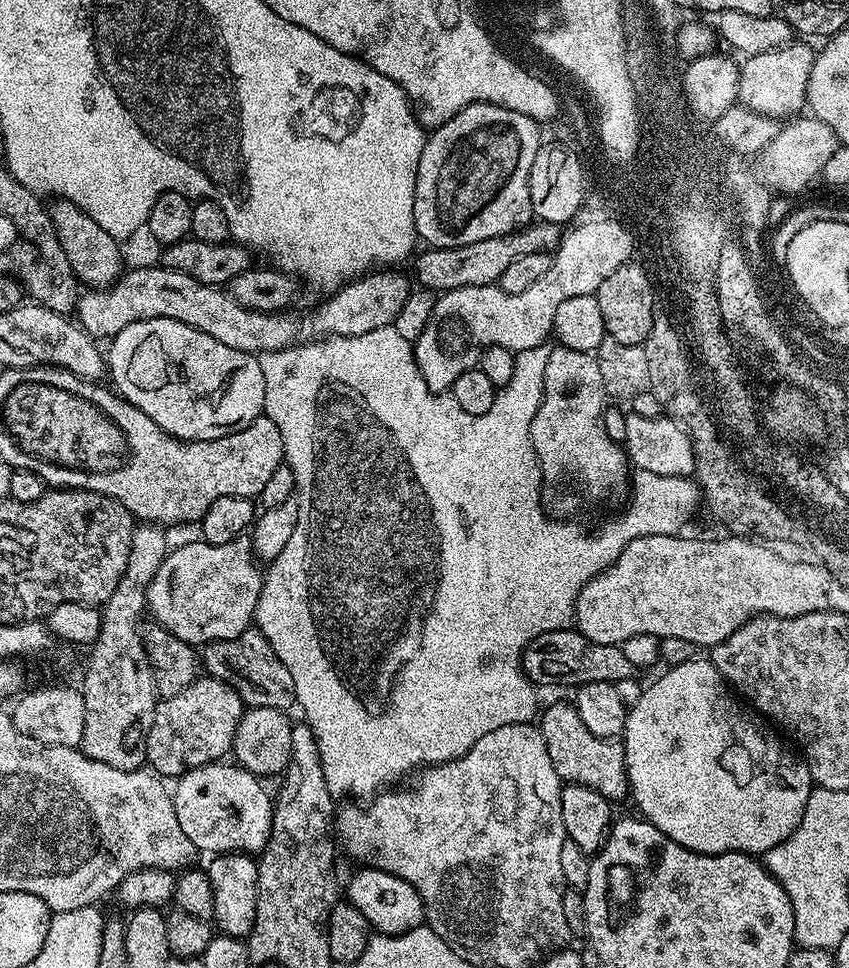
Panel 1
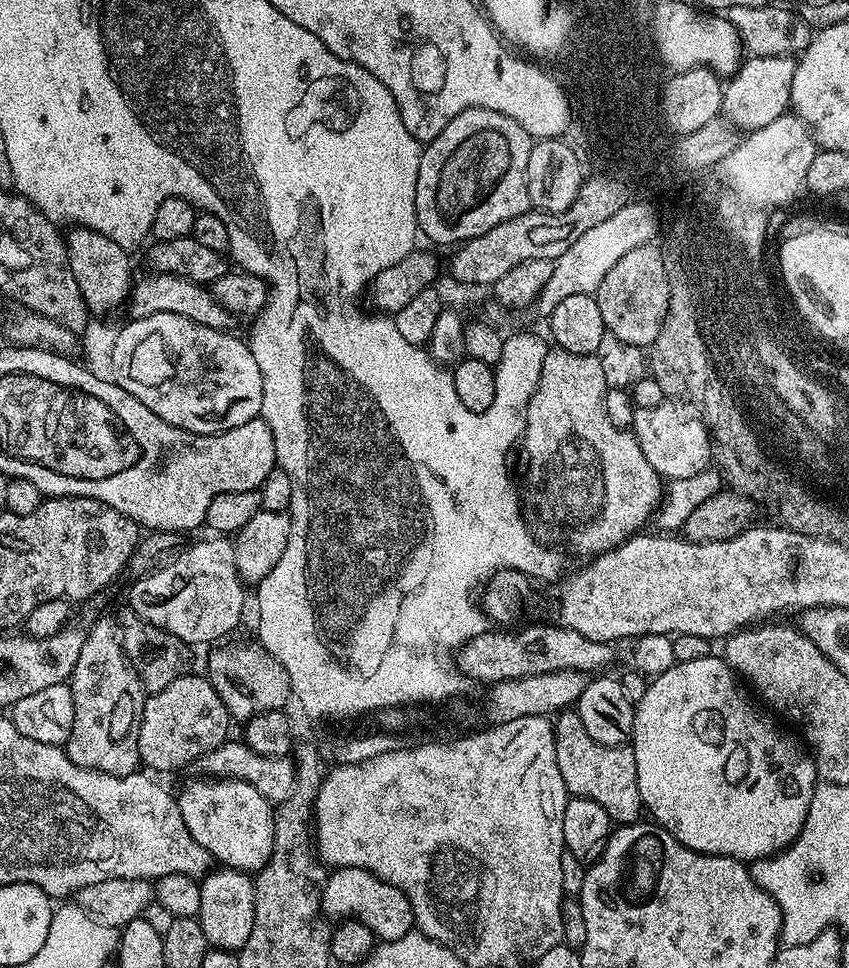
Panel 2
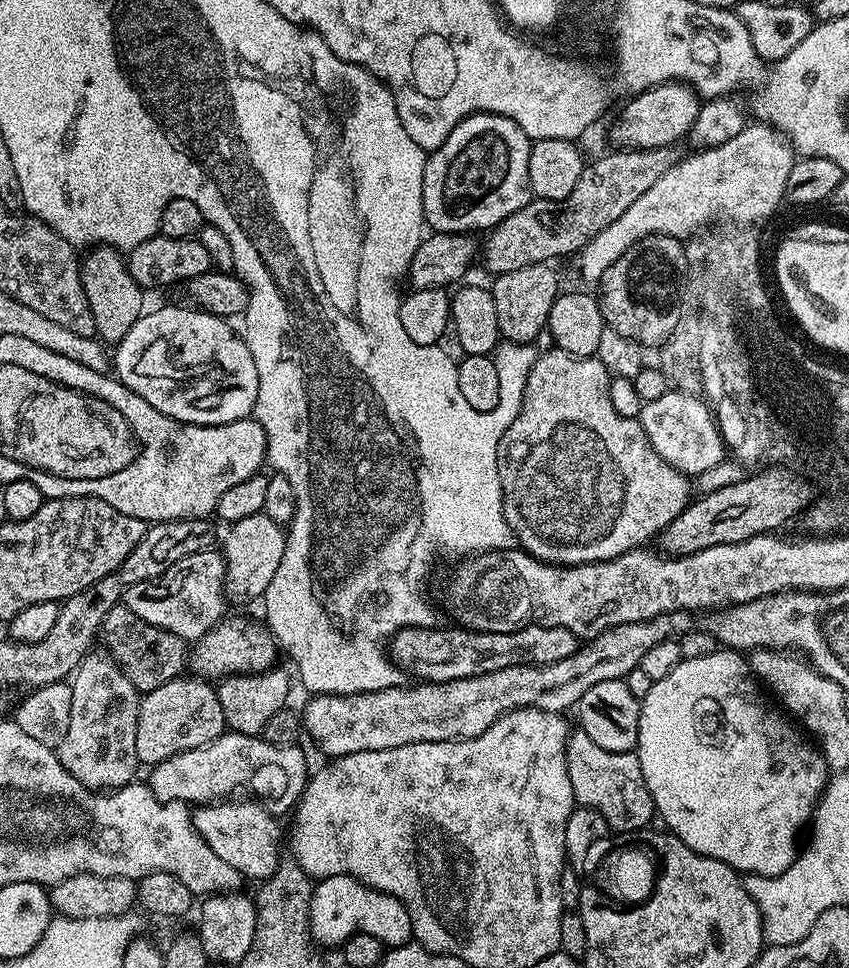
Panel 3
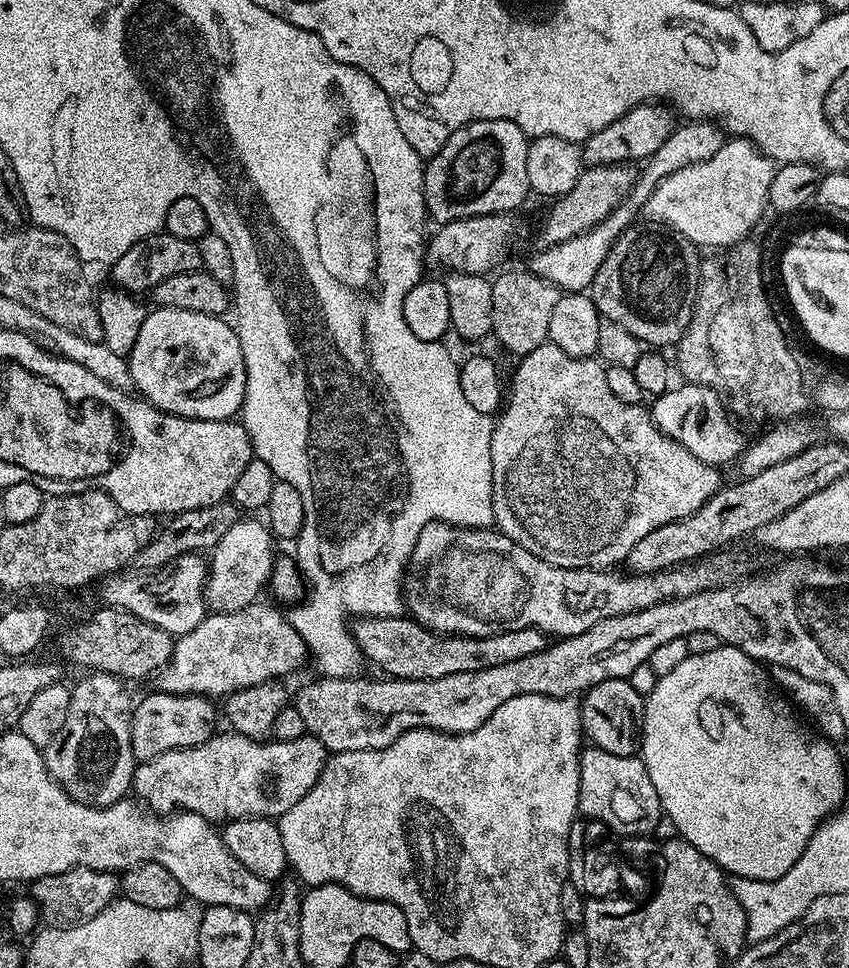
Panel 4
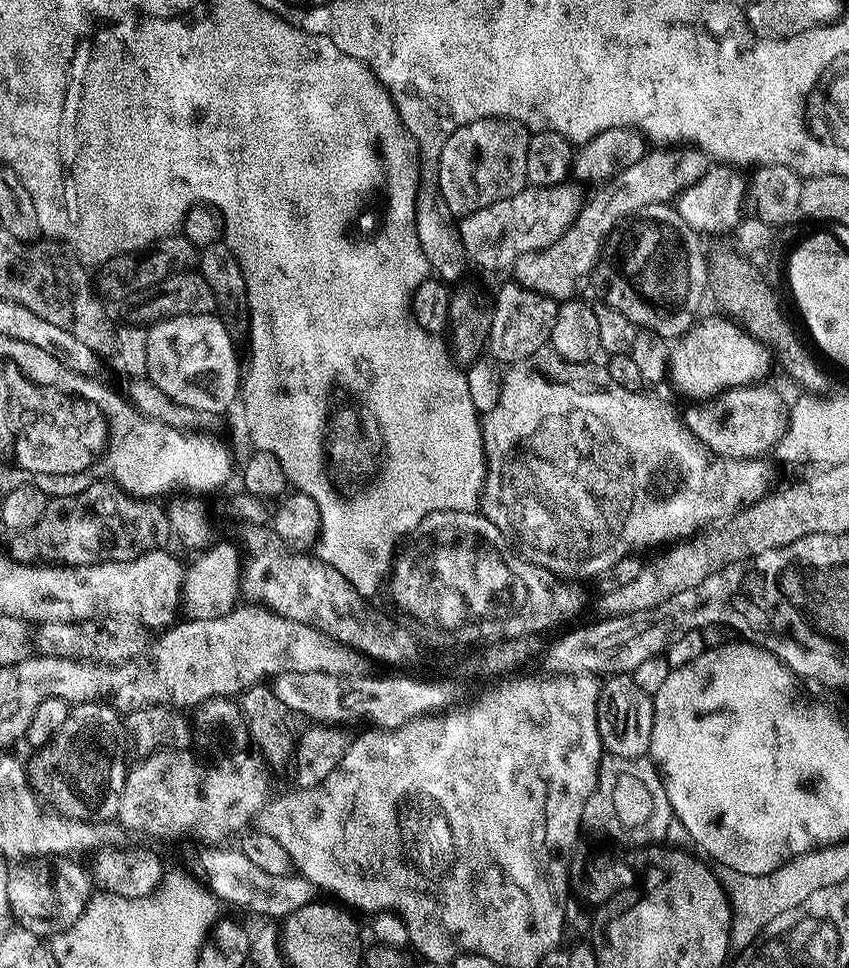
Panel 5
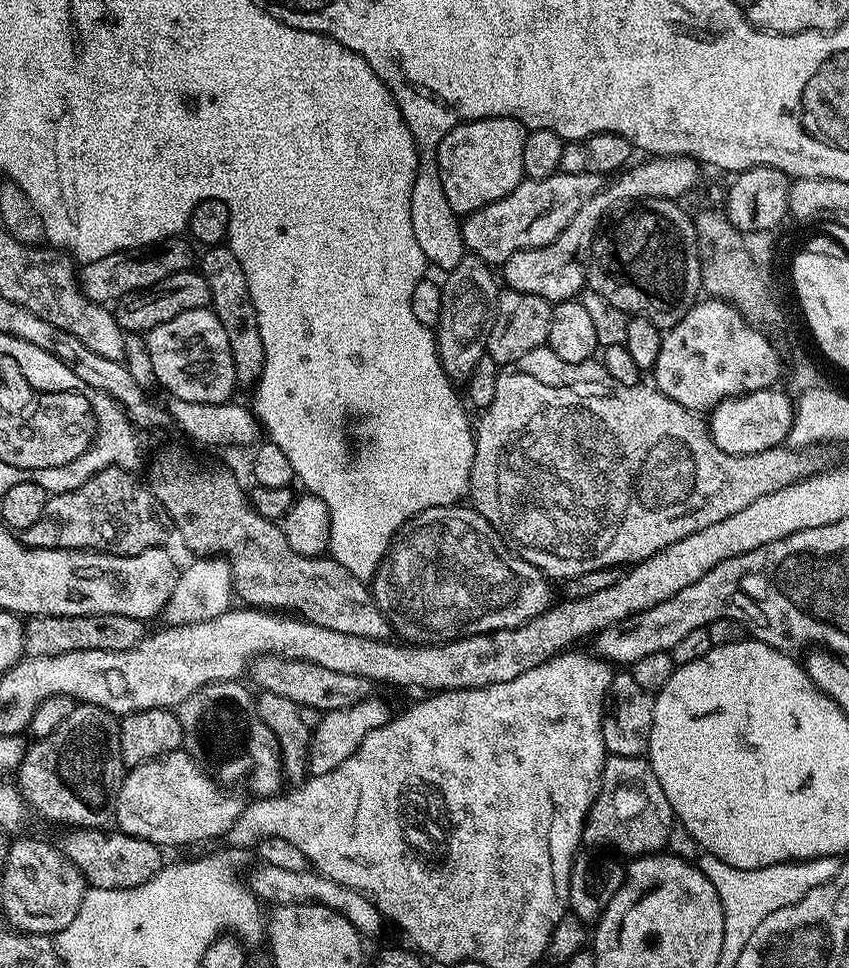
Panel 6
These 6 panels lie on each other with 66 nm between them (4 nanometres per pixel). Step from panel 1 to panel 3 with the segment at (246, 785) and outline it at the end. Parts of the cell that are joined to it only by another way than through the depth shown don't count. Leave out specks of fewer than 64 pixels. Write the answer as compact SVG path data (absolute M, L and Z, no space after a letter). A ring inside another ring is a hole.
M225 798L219 802L197 807L191 813L192 824L198 834L222 858L222 862L234 866L245 881L263 882L274 874L280 864L280 823L277 817L271 816L255 799Z

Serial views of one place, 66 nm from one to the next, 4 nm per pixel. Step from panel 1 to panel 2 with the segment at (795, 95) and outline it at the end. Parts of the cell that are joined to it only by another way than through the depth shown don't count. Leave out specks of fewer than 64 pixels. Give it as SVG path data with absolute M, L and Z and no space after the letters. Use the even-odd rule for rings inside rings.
M748 56L736 69L735 76L723 85L724 97L720 107L723 119L733 128L747 133L755 128L770 126L774 118L789 111L795 69L796 60L791 56Z

